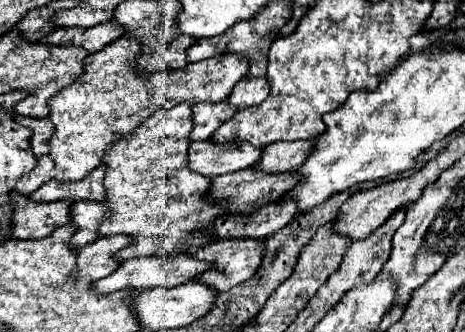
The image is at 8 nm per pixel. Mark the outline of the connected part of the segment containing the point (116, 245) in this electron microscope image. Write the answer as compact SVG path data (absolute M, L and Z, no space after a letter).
M114 235L114 237L102 237L90 245L84 245L82 249L78 249L78 271L74 273L74 277L90 279L90 281L108 277L120 265L114 259L114 253L124 249L130 243L134 243L134 237Z

